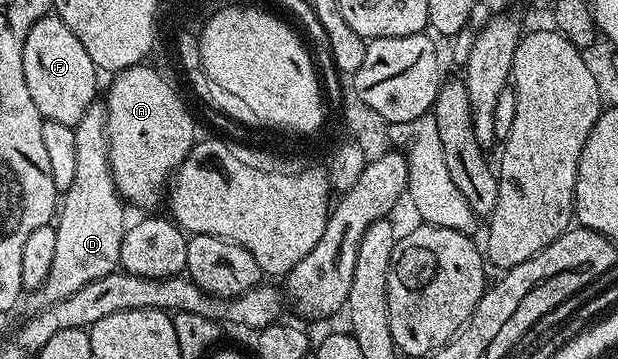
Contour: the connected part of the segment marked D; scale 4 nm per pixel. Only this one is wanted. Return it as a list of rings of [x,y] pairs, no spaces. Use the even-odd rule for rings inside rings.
[[[94,100],[84,111],[84,119],[74,126],[76,135],[76,176],[72,178],[72,187],[64,190],[60,197],[60,208],[56,213],[56,252],[52,259],[47,278],[38,289],[33,290],[35,306],[45,307],[68,295],[76,295],[80,287],[88,287],[96,279],[115,272],[119,268],[120,243],[128,228],[126,209],[122,196],[110,174],[110,152],[106,142],[106,106],[101,100]]]

